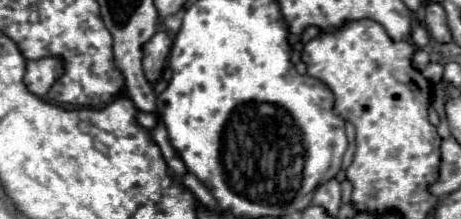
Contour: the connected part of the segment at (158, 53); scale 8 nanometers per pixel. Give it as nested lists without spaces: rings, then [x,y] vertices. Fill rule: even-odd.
[[[158,31],[144,47],[144,59],[142,59],[142,65],[144,65],[144,73],[146,73],[146,79],[154,85],[158,79],[160,79],[160,73],[162,73],[162,67],[166,63],[166,57],[168,57],[168,51],[170,51],[170,37],[166,31]]]

